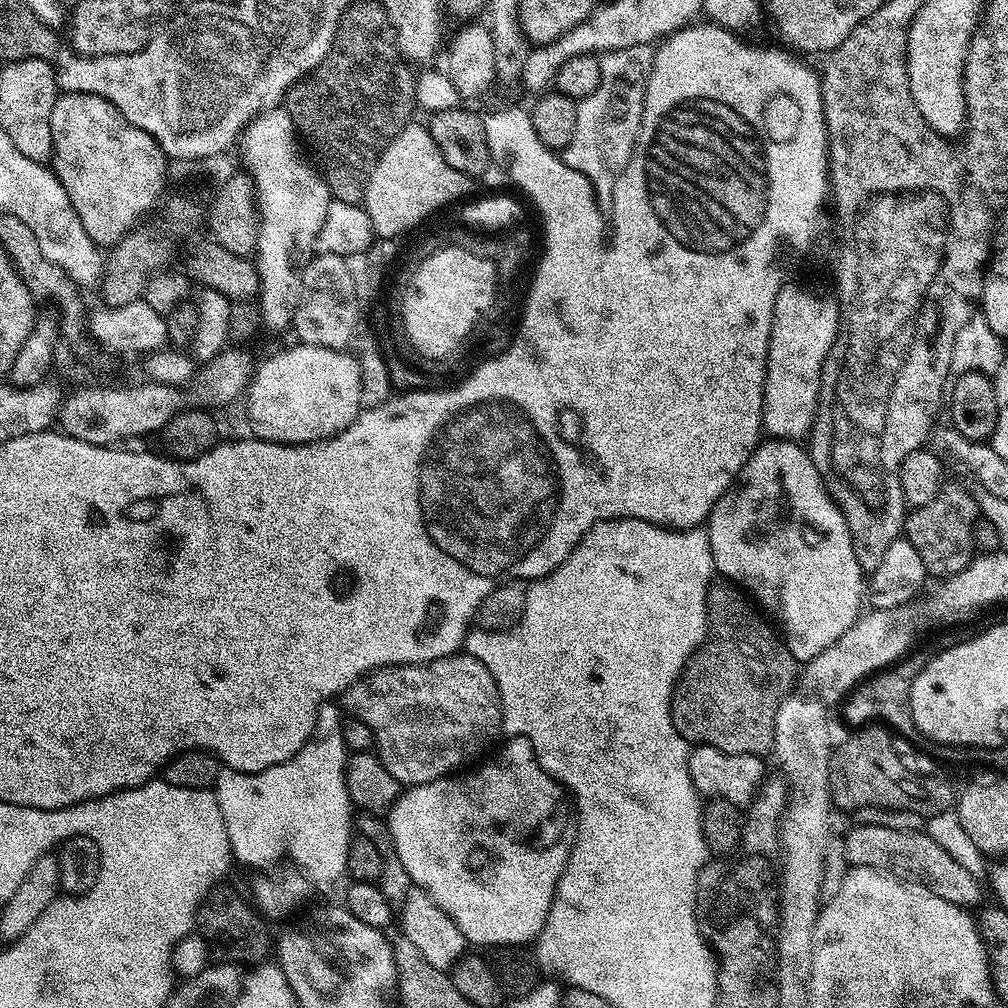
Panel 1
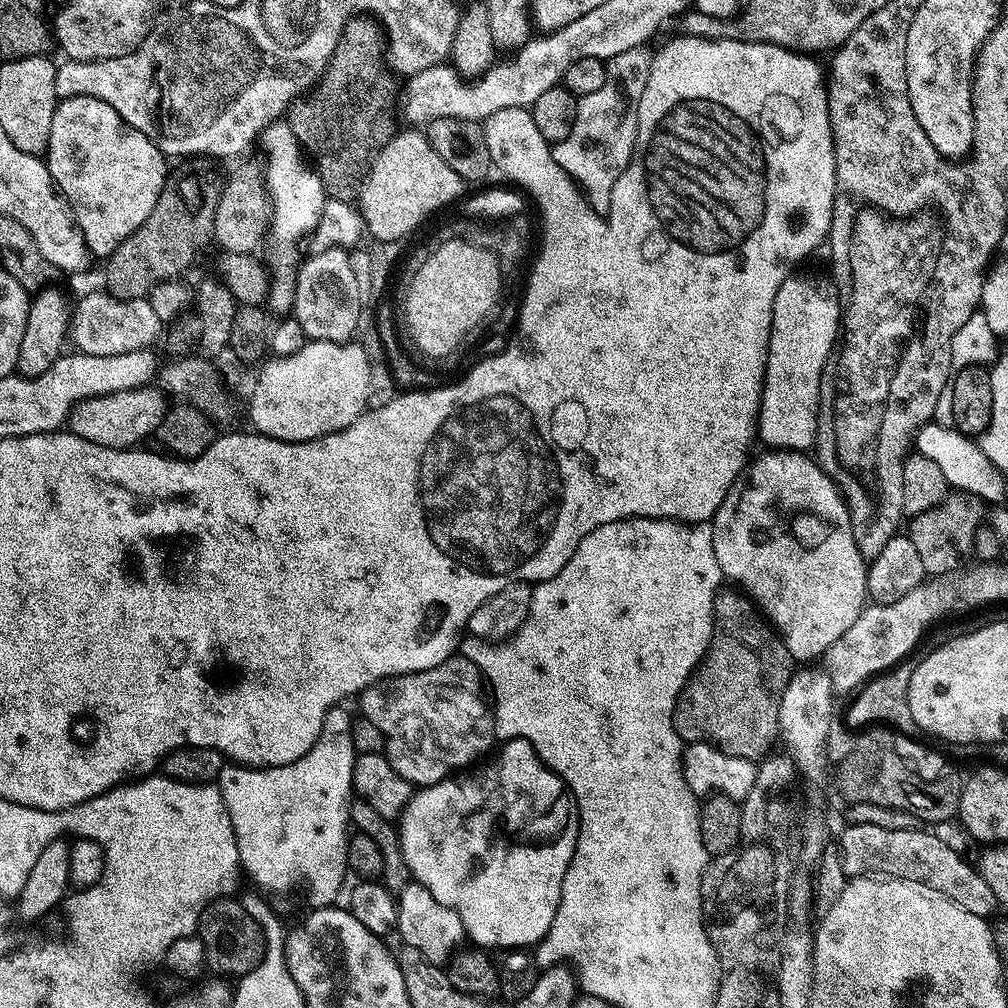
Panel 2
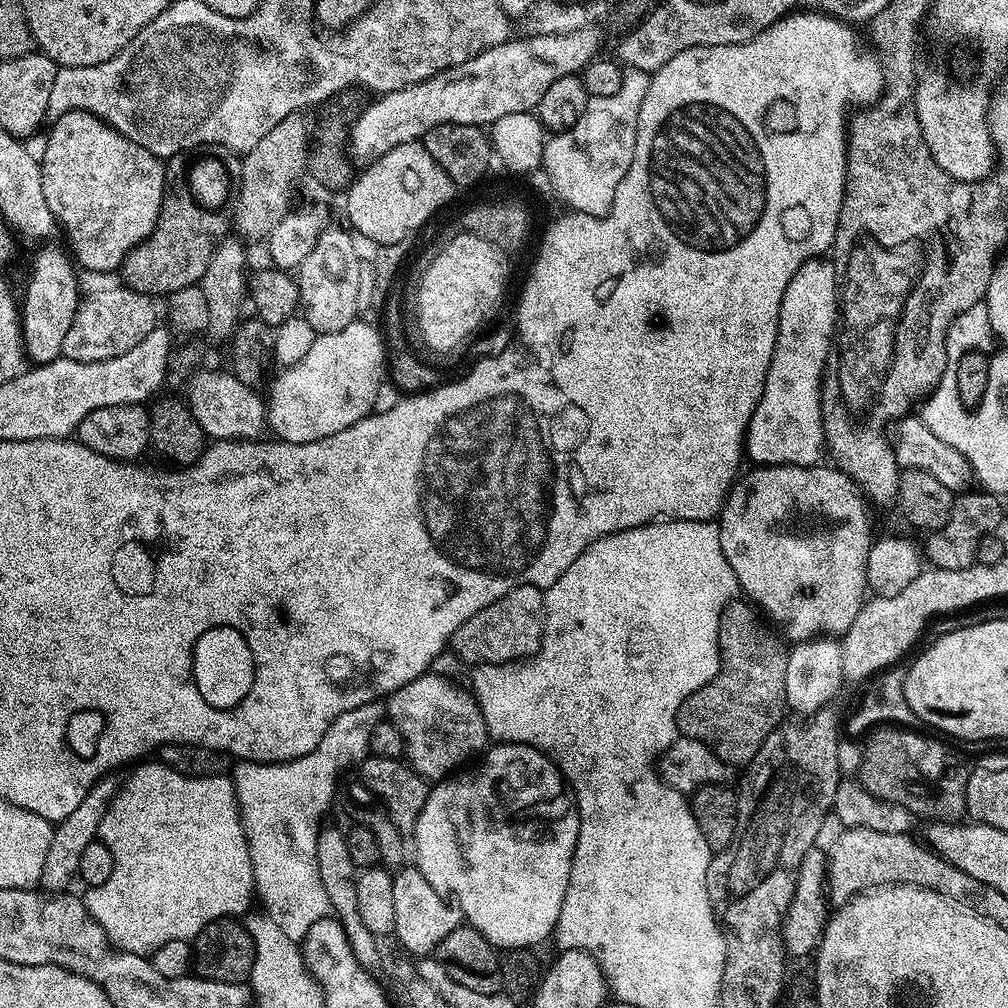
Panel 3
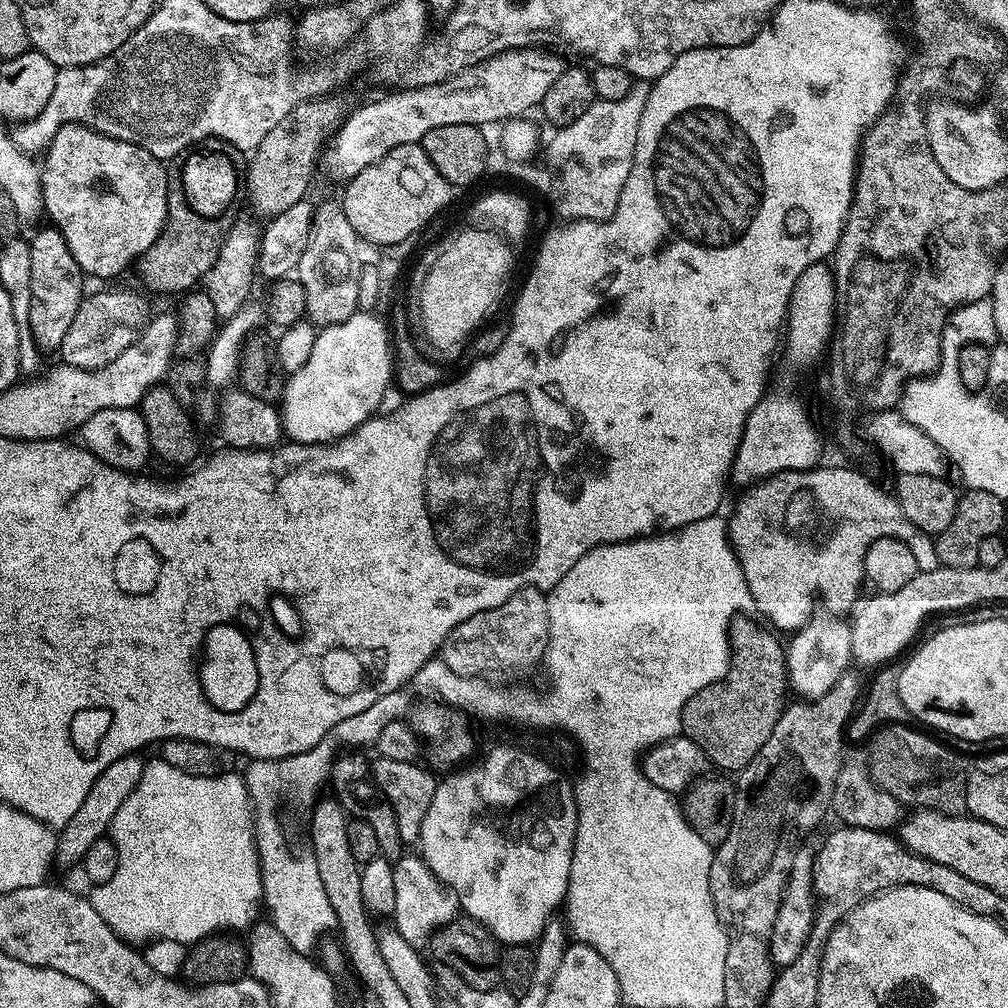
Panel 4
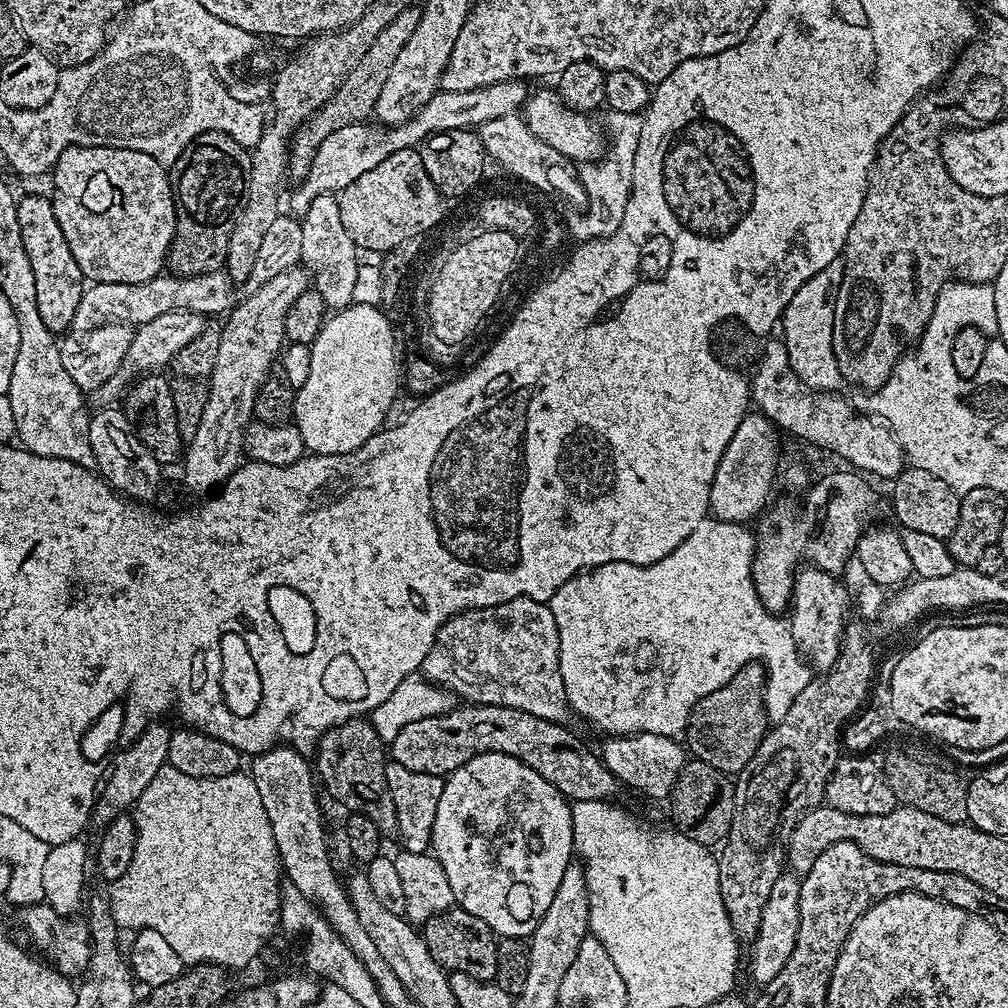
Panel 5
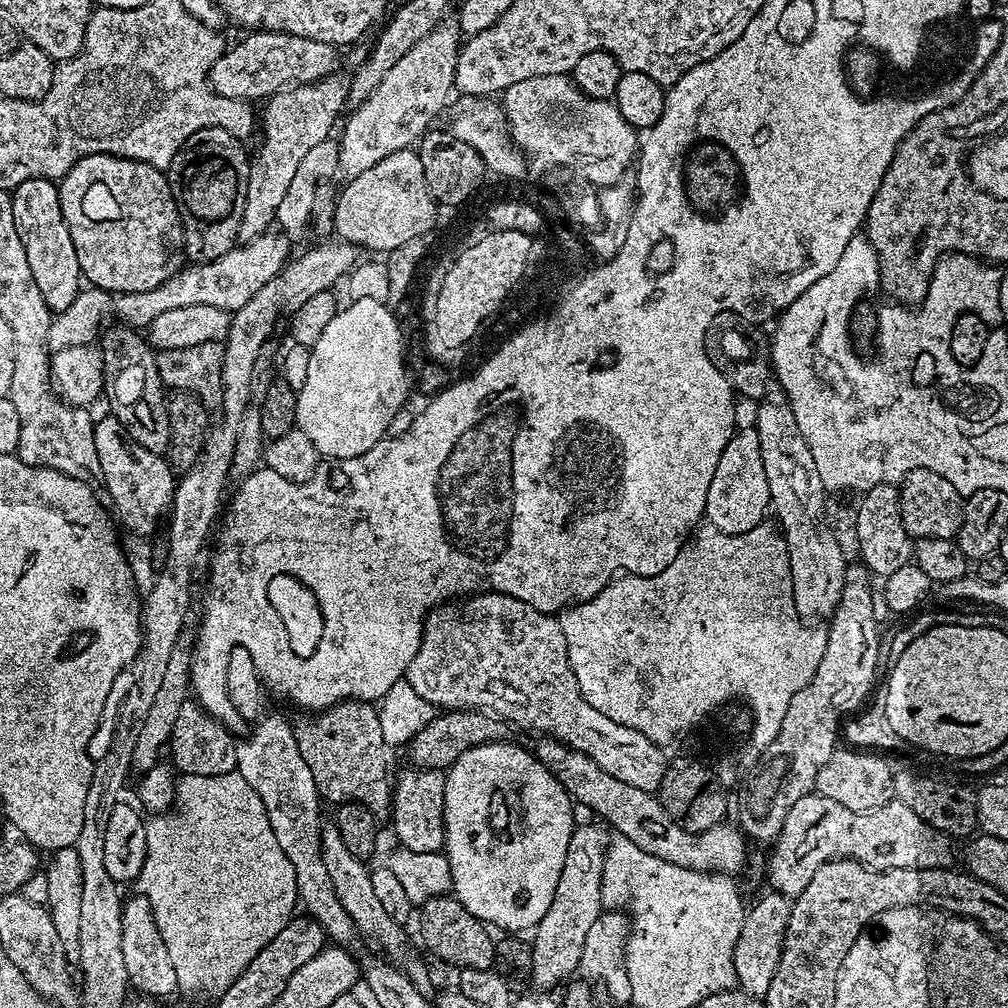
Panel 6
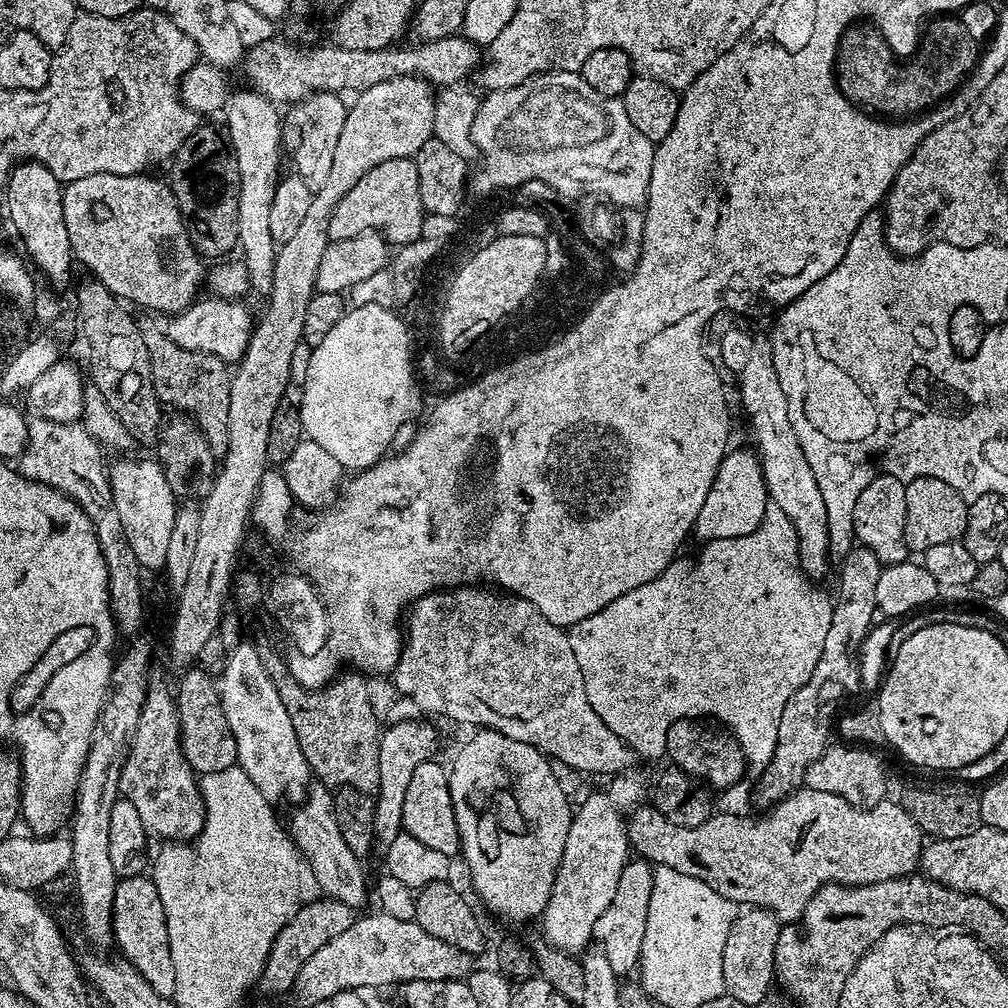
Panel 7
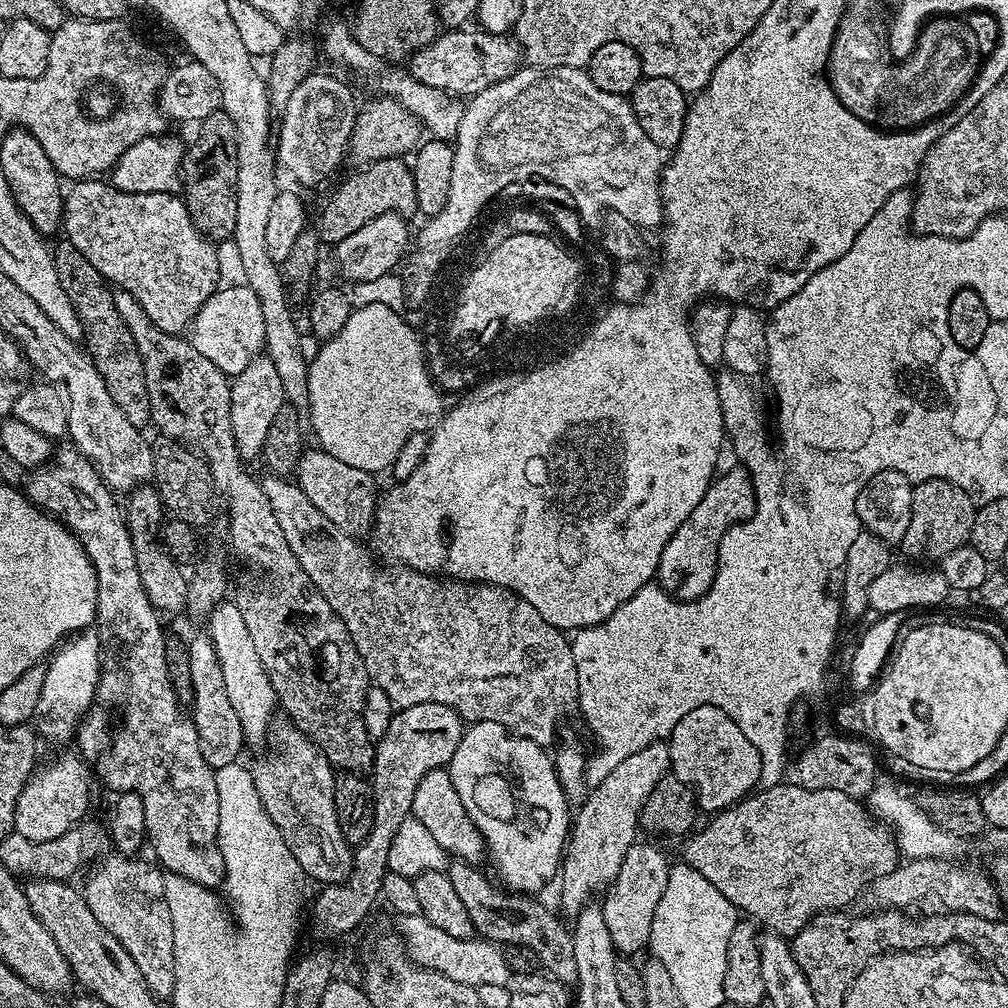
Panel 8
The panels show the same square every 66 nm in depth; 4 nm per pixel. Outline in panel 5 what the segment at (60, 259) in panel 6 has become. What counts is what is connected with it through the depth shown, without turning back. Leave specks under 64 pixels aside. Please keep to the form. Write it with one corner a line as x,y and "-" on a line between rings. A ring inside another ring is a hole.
47,195
20,196
16,201
16,208
22,245
30,258
30,270
34,270
38,315
46,330
53,334
67,333
86,287
82,270
78,270
78,262
74,262
74,254
70,254
66,234
62,234
62,226
58,226
58,218
54,218
54,206

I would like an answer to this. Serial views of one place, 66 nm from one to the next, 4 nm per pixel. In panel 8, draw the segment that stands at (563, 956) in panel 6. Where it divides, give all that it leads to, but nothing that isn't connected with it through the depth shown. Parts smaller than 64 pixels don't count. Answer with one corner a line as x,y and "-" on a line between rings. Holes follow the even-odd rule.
657,742
638,750
638,754
630,754
617,759
616,764
600,781
595,781
594,787
589,791
584,803
579,805
577,816
575,813
573,824
570,828
570,839
566,845
566,853
558,873
560,884
560,904
571,914
578,914
582,909
589,907
595,892
603,893
616,879
618,870
622,870
622,858
637,843
638,829
640,828
640,812
645,802
650,798
654,786
662,782
662,778
670,772
670,750
667,743

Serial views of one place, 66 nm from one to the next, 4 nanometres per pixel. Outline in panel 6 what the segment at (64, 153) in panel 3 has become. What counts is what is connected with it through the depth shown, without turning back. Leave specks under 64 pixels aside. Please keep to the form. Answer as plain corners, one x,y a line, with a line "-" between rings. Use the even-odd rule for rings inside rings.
99,152
73,164
58,187
62,218
78,250
80,275
91,287
108,292
154,290
185,267
180,207
161,169

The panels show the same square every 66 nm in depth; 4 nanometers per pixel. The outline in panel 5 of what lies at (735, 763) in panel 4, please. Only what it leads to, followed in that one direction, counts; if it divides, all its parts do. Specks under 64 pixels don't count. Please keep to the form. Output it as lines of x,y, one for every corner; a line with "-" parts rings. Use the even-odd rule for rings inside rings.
753,662
742,666
726,686
706,694
692,708
686,729
686,748
695,759
714,766
714,770
737,774
742,771
770,729
764,705
764,666

